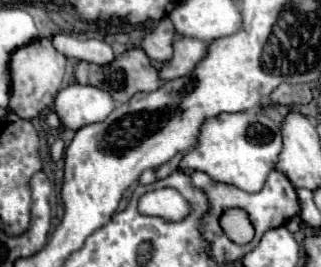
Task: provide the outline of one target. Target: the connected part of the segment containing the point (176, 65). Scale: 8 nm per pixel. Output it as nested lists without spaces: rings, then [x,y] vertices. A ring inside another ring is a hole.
[[[189,37],[175,39],[173,41],[173,57],[169,61],[165,61],[163,67],[159,69],[161,81],[177,79],[177,77],[191,73],[195,63],[205,55],[205,49],[207,49],[205,41],[189,39]]]

